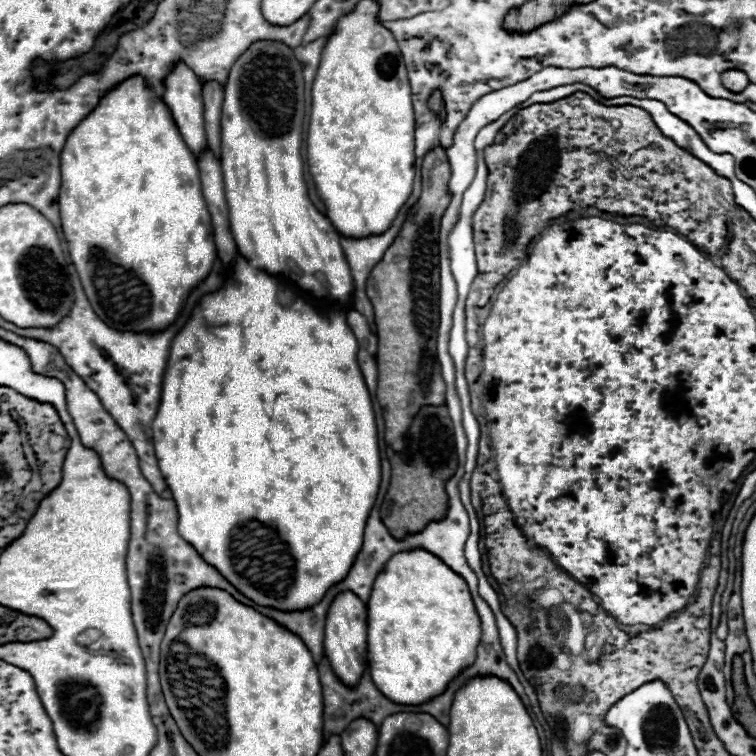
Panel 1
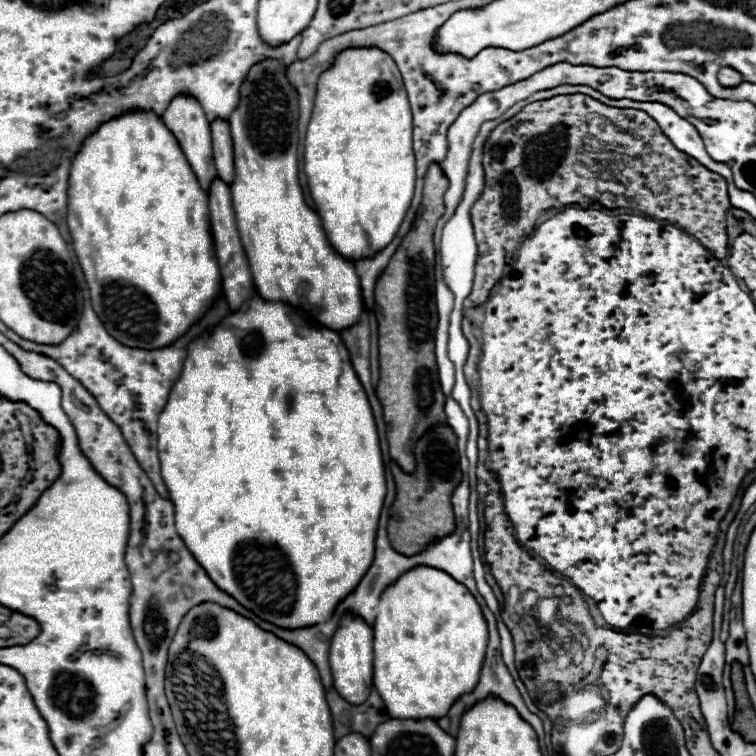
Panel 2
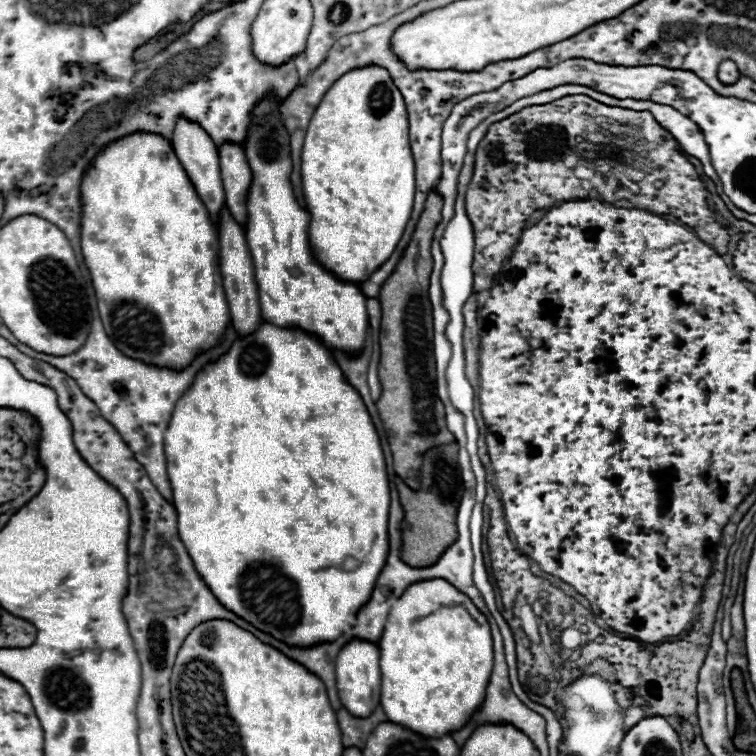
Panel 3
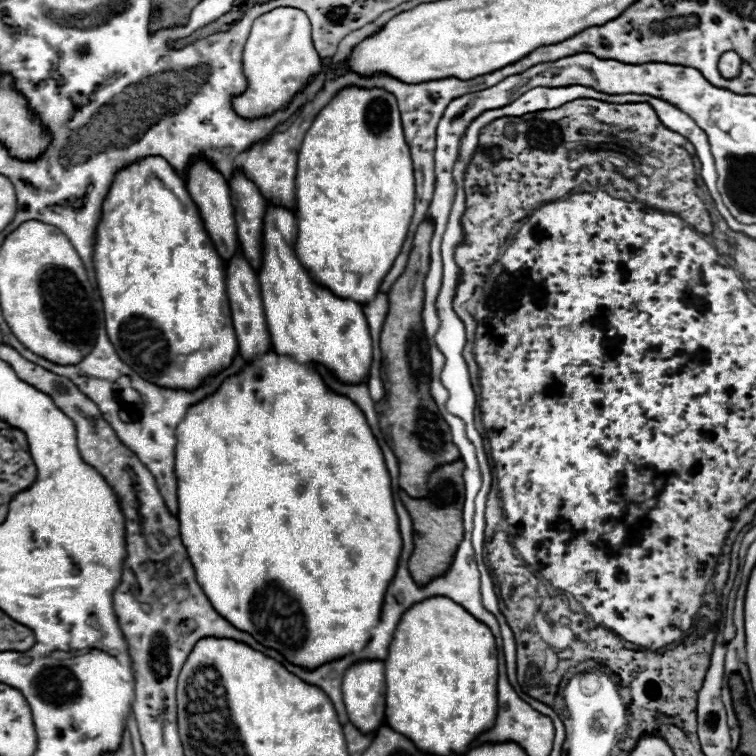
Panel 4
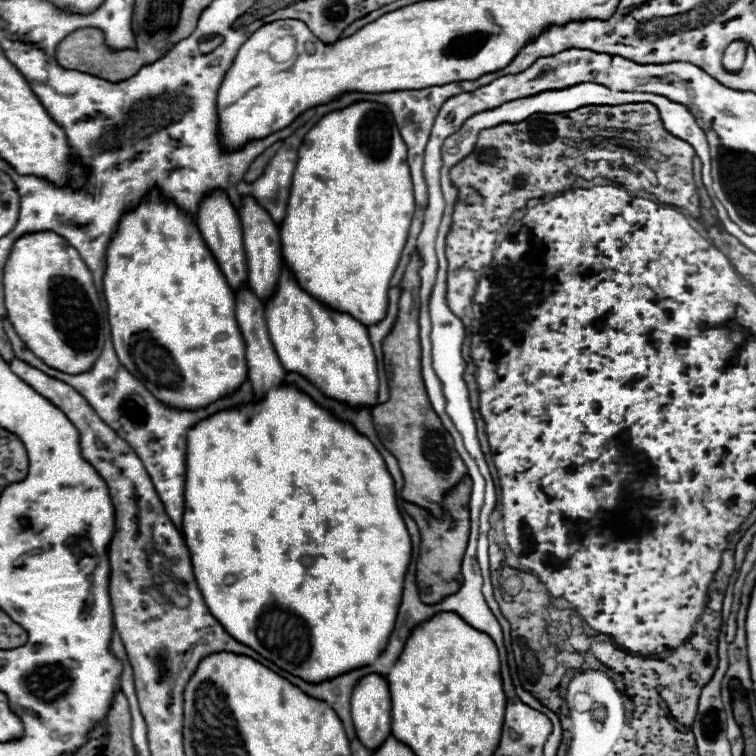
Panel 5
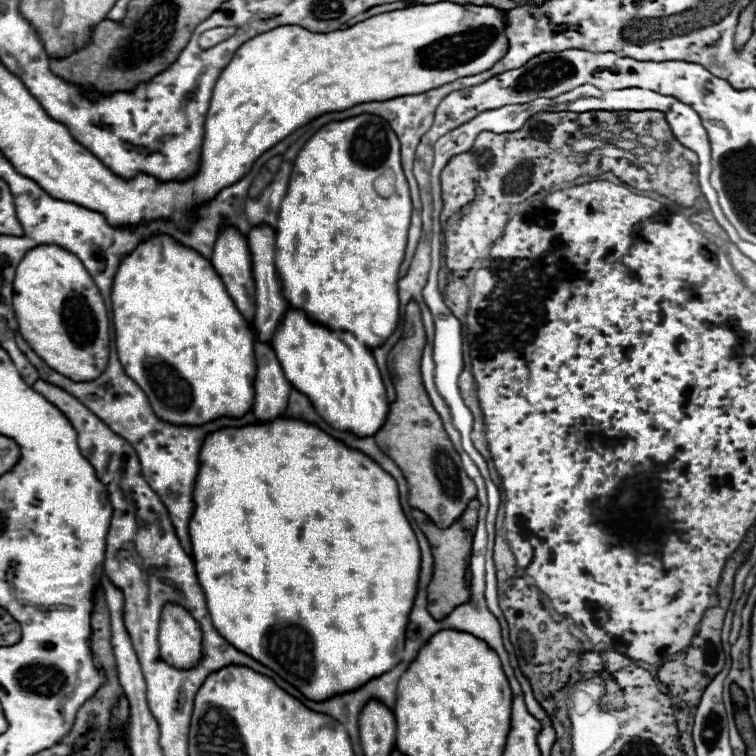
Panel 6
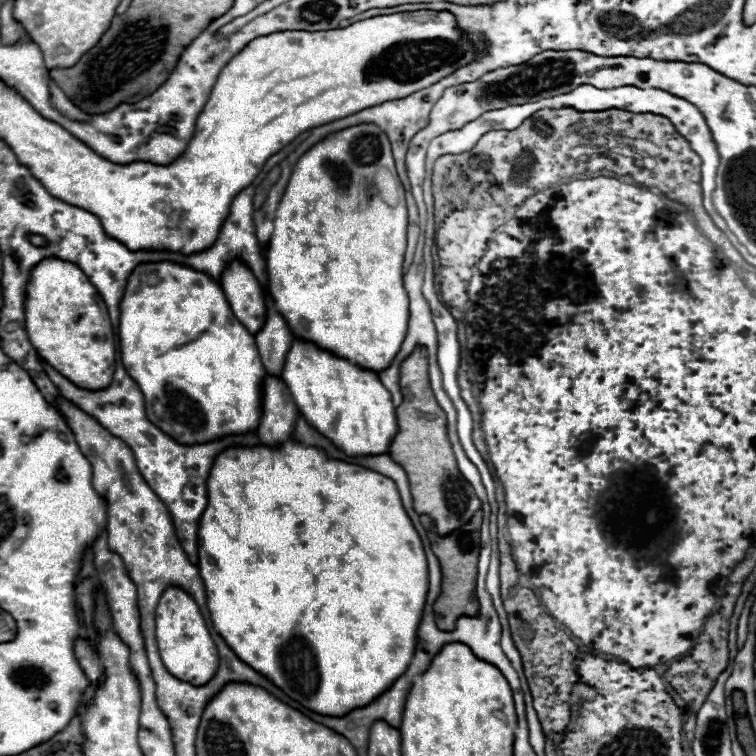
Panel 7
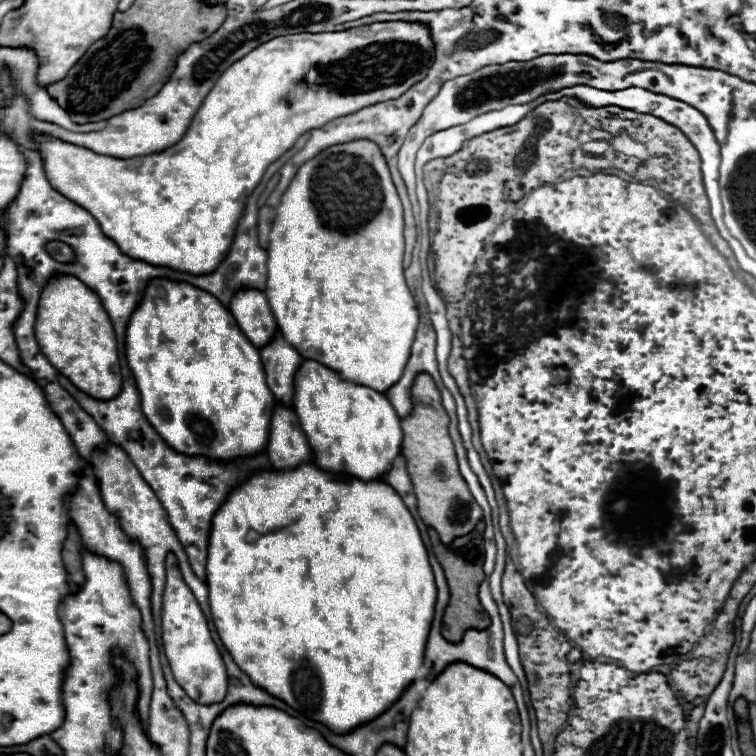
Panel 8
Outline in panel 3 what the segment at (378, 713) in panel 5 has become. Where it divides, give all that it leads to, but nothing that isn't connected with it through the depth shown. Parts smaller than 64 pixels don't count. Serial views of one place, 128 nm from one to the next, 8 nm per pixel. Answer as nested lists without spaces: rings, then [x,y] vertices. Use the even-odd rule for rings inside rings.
[[[352,638],[336,656],[336,686],[342,706],[354,716],[368,716],[380,704],[380,654],[372,642]]]

